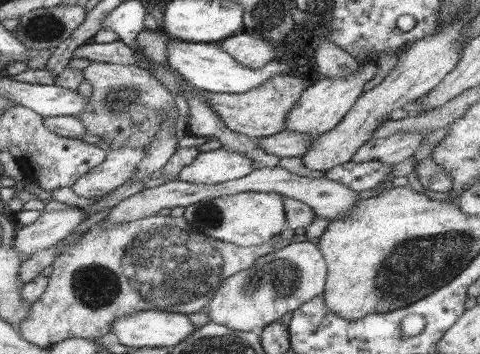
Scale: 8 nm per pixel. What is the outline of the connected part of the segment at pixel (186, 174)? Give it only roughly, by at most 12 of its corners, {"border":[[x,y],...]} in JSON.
{"border":[[201,152],[177,179],[218,185],[256,167],[244,153]]}

